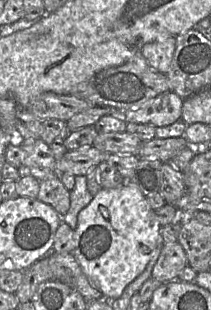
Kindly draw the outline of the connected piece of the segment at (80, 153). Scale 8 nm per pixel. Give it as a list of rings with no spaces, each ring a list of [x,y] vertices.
[[[93,145],[69,151],[56,160],[56,171],[58,174],[67,172],[74,176],[86,176],[92,167],[96,167],[101,162],[106,161],[109,155],[110,153],[101,151]]]

